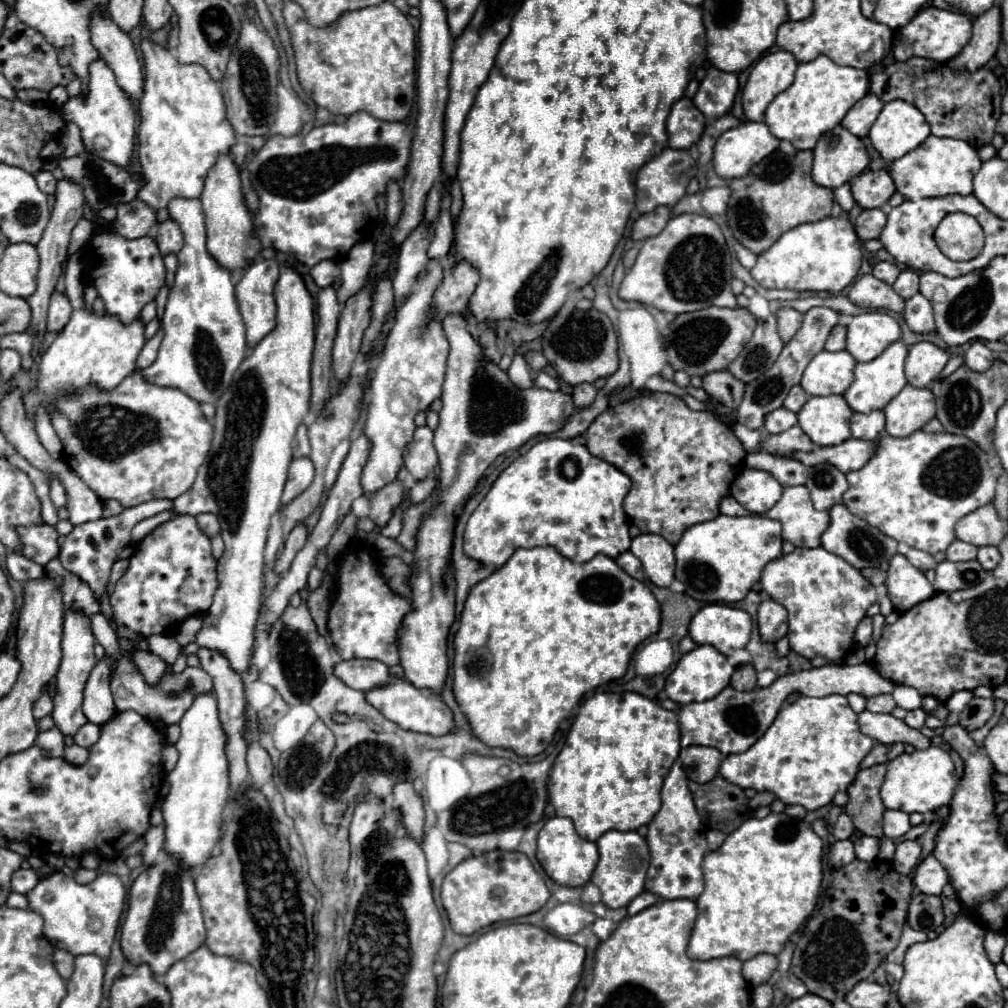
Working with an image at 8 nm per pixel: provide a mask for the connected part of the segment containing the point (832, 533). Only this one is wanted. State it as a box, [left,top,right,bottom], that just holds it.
[822,503,896,569]

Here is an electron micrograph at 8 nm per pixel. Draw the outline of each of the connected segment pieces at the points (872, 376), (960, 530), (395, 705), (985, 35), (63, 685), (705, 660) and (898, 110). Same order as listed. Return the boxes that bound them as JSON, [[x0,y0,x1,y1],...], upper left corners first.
[[844,341,908,413],[956,503,1006,547],[366,679,456,737],[948,3,1000,71],[54,609,96,735],[664,645,734,705],[870,101,930,163]]

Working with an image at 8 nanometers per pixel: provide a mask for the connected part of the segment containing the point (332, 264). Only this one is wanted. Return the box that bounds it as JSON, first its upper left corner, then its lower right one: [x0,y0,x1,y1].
[310,261,340,287]

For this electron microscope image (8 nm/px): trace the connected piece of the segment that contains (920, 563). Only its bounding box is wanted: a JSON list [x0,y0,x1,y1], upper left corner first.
[906,549,936,571]

